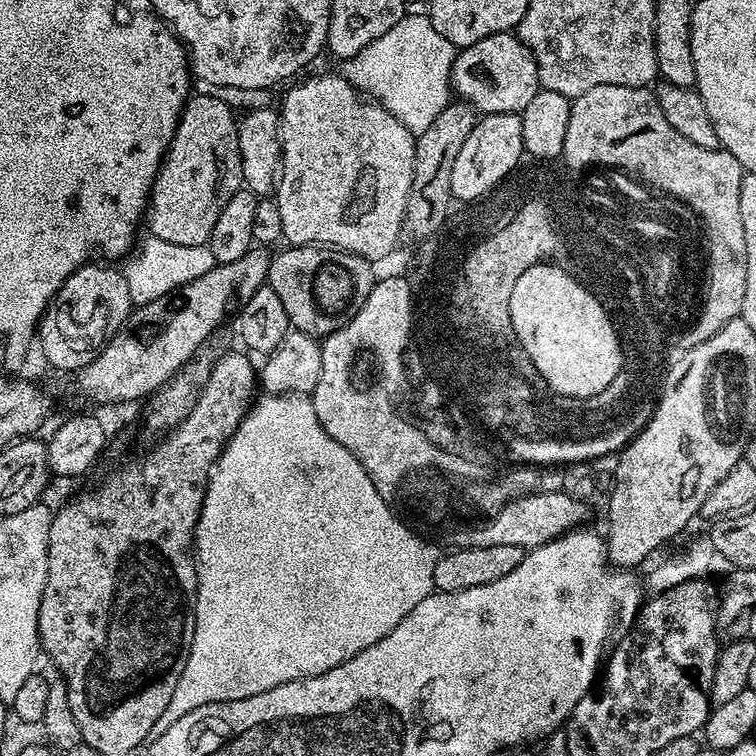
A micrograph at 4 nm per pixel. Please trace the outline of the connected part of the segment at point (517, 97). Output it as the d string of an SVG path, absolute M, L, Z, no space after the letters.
M512 32L490 34L456 53L456 61L452 64L451 91L477 113L519 114L540 90L534 54Z

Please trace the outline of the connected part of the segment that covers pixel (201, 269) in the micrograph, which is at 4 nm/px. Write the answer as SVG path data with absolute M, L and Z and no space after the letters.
M149 235L147 239L142 241L141 244L139 241L131 255L123 261L125 264L122 264L126 286L133 305L148 304L152 300L162 298L162 294L182 286L188 280L198 278L217 265L214 254L208 249L207 244L174 246L174 242L162 242L154 235Z

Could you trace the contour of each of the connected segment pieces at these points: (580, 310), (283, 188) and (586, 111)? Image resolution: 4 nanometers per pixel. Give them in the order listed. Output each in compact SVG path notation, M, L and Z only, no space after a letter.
M551 262L530 266L517 276L509 308L515 343L526 352L528 360L534 362L535 372L542 374L544 383L552 391L563 396L593 396L613 382L619 360L619 346L616 340L612 340L614 329L609 326L609 320L604 320L604 311L596 308L596 300L587 296L586 289L570 274Z
M336 74L336 76L307 76L300 78L305 78L305 80L297 79L291 85L293 88L285 94L284 101L278 104L278 115L280 117L280 174L274 189L274 199L282 217L284 240L292 246L318 244L338 248L342 252L352 252L354 255L367 260L380 262L380 259L393 255L393 252L388 248L388 244L398 246L402 240L406 202L410 196L411 182L414 178L416 136L410 130L406 130L406 126L402 126L402 122L398 122L398 118L394 118L394 114L390 114L382 105L365 96L342 74Z
M594 86L594 90L575 97L564 151L572 165L596 160L623 164L647 177L652 184L684 196L688 204L696 204L704 212L704 220L712 228L712 260L746 260L746 230L742 226L740 205L744 168L734 154L721 147L697 146L682 138L666 122L655 91L630 86Z

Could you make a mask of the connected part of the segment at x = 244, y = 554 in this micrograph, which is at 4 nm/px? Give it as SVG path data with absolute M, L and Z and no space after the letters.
M264 394L249 408L244 420L237 426L235 434L220 449L220 456L208 471L208 486L204 489L204 502L200 506L200 517L196 523L194 537L194 559L196 562L196 621L192 645L186 658L186 666L178 678L178 686L174 686L174 695L166 710L162 710L162 718L150 726L148 740L162 738L178 718L190 714L198 706L206 706L214 702L230 702L250 698L254 694L262 694L274 686L282 686L282 682L305 680L311 676L324 674L338 666L343 660L349 660L366 646L372 646L422 598L426 598L434 590L434 566L438 549L428 540L423 540L416 532L411 532L398 517L392 513L393 505L378 490L374 490L374 482L370 482L370 474L362 470L362 462L342 446L342 442L334 442L326 430L318 422L318 414L314 414L311 399L304 394Z

